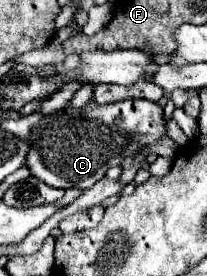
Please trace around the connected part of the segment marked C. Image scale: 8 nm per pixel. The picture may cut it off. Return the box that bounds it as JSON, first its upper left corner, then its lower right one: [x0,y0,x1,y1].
[27,99,167,189]

